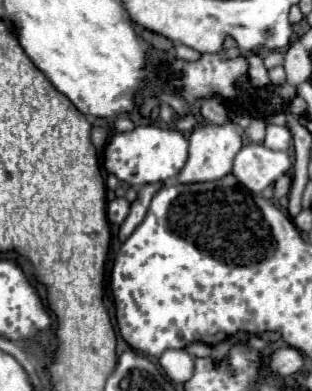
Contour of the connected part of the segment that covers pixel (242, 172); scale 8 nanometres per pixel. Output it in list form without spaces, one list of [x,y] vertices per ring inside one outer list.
[[[247,142],[235,156],[233,174],[245,188],[259,194],[277,178],[287,174],[291,166],[293,162],[287,152],[277,152],[265,148],[263,144]]]

